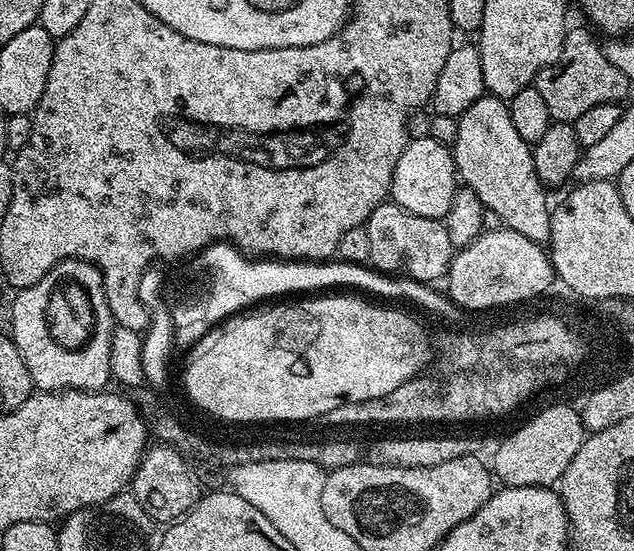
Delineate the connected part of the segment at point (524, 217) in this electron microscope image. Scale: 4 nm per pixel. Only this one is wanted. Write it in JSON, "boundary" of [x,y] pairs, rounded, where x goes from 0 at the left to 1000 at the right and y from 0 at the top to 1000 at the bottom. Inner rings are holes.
{"boundary":[[[767,169],[759,180],[748,183],[741,198],[735,198],[722,211],[719,225],[722,241],[718,256],[710,263],[710,272],[713,289],[719,294],[719,316],[729,327],[730,338],[748,343],[760,372],[768,381],[785,387],[790,407],[800,417],[823,423],[823,430],[833,430],[844,441],[863,443],[871,399],[868,367],[864,368],[866,348],[852,330],[849,314],[842,307],[839,267],[830,256],[823,256],[823,249],[817,249],[817,234],[811,234],[811,220],[804,220],[800,185]]]}

